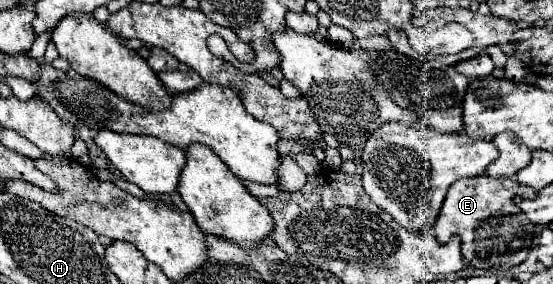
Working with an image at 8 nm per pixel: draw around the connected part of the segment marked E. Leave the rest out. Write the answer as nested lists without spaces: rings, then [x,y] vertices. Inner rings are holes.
[[[482,175],[480,179],[456,181],[448,191],[440,217],[436,221],[436,227],[434,227],[436,239],[440,243],[446,243],[452,235],[456,235],[462,229],[476,229],[484,219],[490,219],[498,211],[512,205],[514,197],[522,195],[522,191],[518,191],[518,189],[522,189],[522,185],[518,185],[514,179],[496,179],[496,177],[488,177],[488,175]],[[484,187],[488,187],[488,189],[484,191]]]

